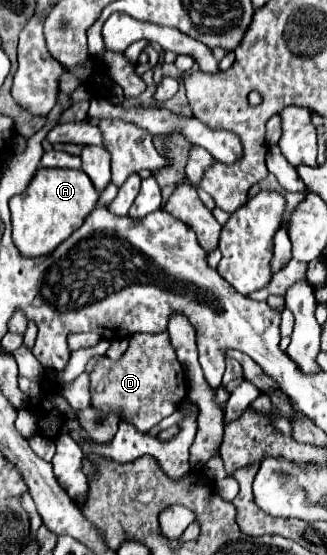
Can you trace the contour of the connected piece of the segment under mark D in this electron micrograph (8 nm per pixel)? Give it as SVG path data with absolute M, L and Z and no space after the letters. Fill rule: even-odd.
M133 334L127 352L111 362L107 356L99 358L91 378L91 408L97 412L115 412L121 422L131 422L139 432L173 414L187 396L187 378L177 354L171 346L169 334Z

